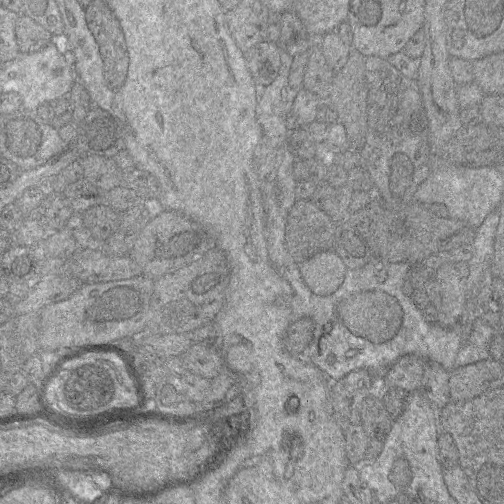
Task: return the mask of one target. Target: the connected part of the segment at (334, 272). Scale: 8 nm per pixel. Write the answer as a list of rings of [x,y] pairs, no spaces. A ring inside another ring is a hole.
[[[334,250],[318,252],[298,266],[305,284],[319,296],[334,293],[342,284],[347,270]]]

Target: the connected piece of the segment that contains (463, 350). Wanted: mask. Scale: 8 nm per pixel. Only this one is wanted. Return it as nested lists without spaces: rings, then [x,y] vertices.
[[[477,318],[473,323],[468,340],[458,351],[455,368],[491,358],[489,346],[493,337],[499,332],[503,331]]]

